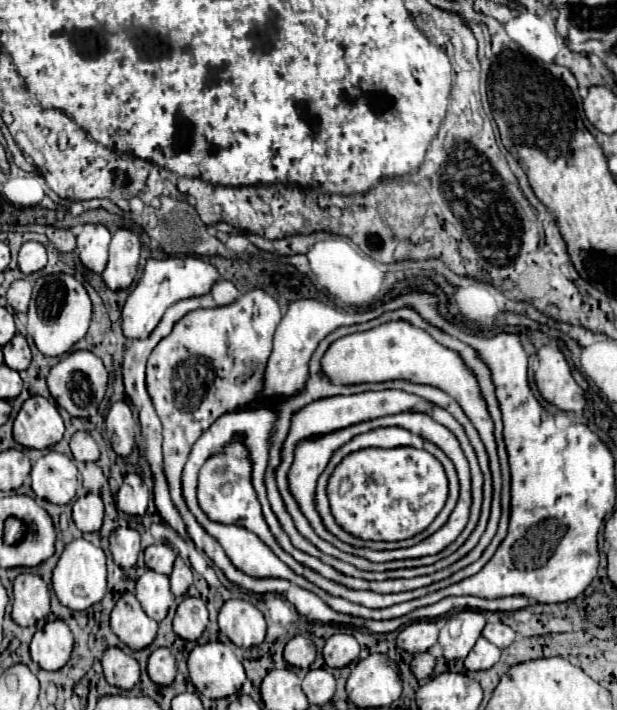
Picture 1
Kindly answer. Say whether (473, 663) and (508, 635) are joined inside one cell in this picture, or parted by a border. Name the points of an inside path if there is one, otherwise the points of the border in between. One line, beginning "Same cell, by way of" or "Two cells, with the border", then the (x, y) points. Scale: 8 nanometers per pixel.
Two cells, with the border (481, 636), (484, 636), (486, 639), (488, 639), (490, 643), (497, 645), (501, 650)

